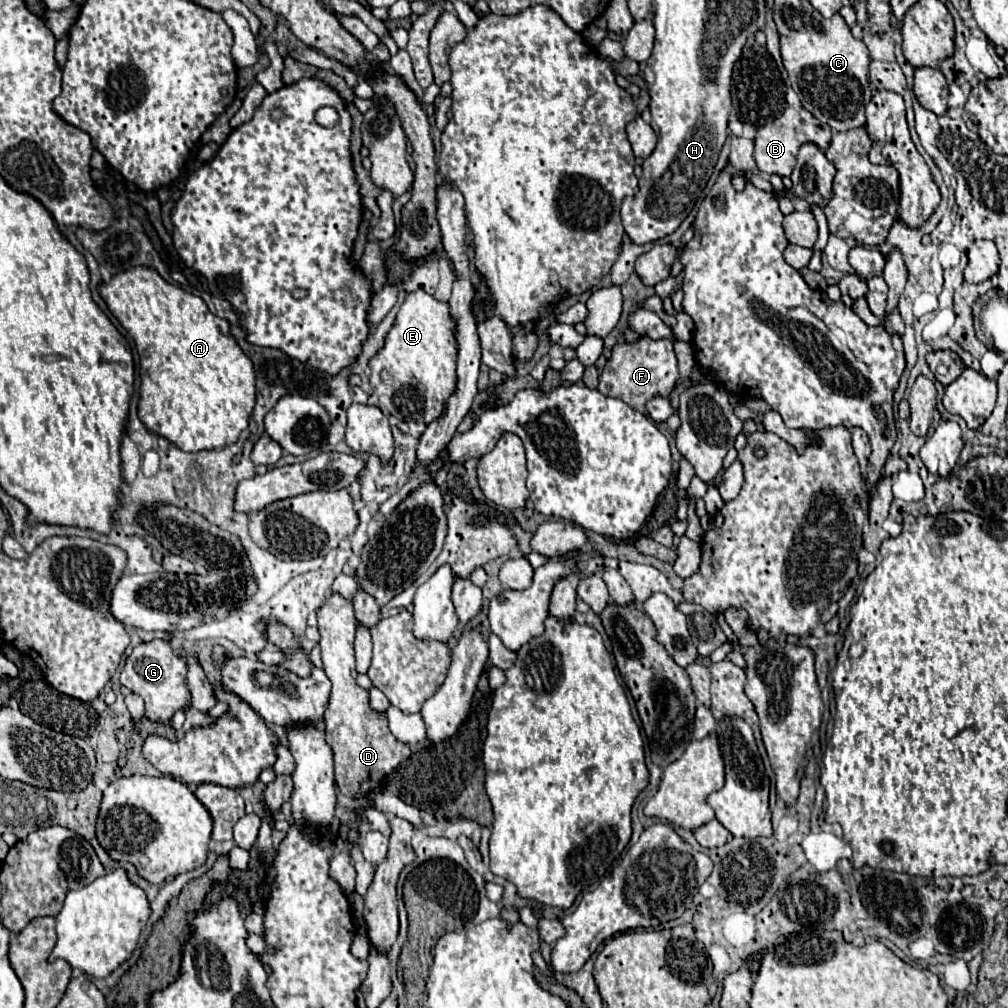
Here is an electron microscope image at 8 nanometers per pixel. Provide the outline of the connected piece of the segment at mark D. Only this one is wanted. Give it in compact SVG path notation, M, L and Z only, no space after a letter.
M332 593L332 597L318 609L318 629L324 671L332 681L332 693L324 721L326 721L326 743L334 751L336 785L342 795L362 799L370 791L380 789L384 785L384 777L390 775L404 759L410 757L412 747L400 743L390 733L386 715L374 711L370 707L368 691L356 685L358 675L354 669L356 619L352 601L344 599L338 593Z

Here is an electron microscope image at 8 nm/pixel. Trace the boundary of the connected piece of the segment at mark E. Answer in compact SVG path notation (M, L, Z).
M414 291L402 303L392 329L388 331L382 349L368 363L368 379L372 393L380 399L380 409L390 413L398 421L414 421L430 425L434 419L442 417L448 397L456 391L456 321L450 315L450 305L436 301L426 291Z

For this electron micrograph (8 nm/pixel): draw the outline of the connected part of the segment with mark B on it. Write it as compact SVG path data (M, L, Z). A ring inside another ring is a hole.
M788 107L776 121L760 127L754 139L754 161L762 173L776 173L776 175L790 175L796 165L796 153L802 143L818 143L818 147L826 149L832 139L830 127L824 127L814 119L806 109L792 109Z

